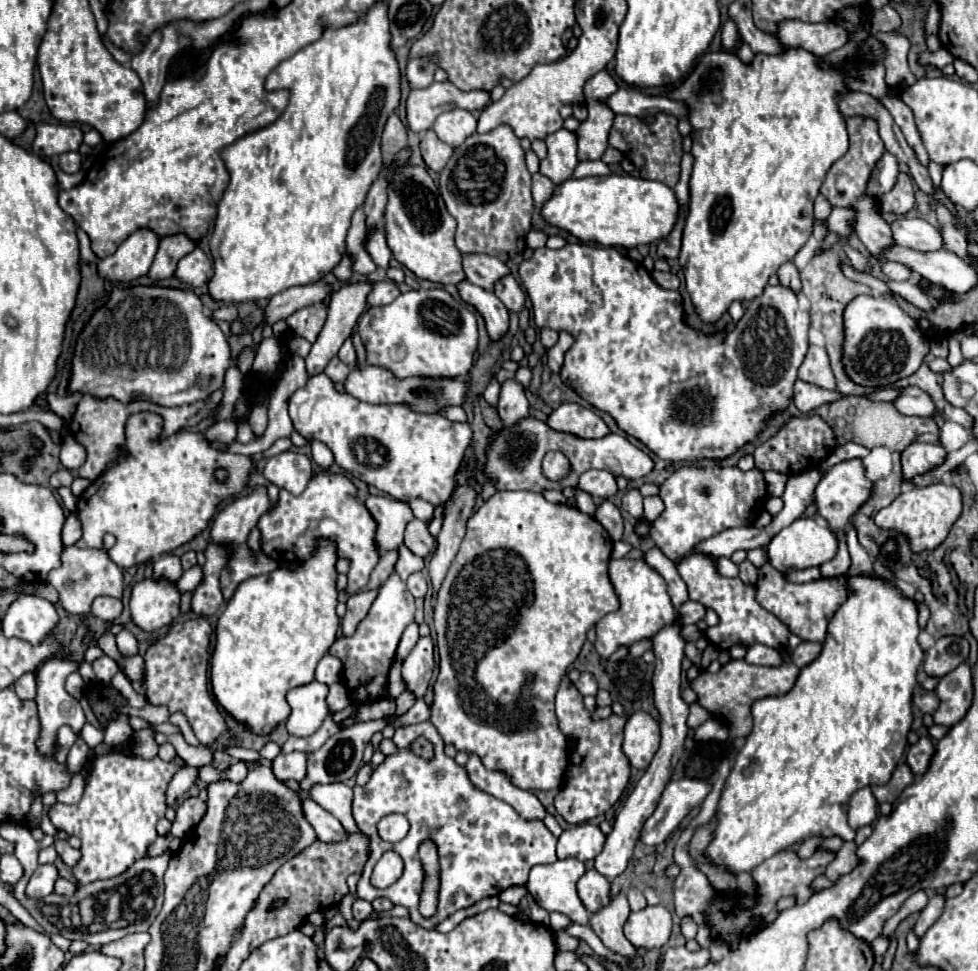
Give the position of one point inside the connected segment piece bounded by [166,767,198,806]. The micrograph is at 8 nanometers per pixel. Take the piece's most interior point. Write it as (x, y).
(183, 780)

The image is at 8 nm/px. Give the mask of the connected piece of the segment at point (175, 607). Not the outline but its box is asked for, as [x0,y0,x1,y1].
[130,579,180,633]

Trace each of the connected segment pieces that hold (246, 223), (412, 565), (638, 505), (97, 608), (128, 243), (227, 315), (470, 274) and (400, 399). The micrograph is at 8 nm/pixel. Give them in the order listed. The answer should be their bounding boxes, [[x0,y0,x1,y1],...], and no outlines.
[[208,3,400,303],[396,543,426,581],[622,489,642,517],[92,597,122,621],[98,231,158,283],[212,305,238,321],[462,253,510,289],[344,367,468,413]]

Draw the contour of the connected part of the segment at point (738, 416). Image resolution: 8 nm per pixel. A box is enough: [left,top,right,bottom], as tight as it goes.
[520,243,810,461]

